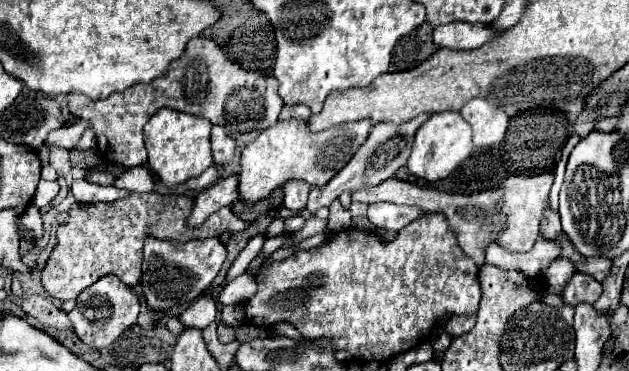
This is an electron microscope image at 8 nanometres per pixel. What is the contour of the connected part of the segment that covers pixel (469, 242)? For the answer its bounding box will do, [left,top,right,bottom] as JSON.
[352,179,506,267]

